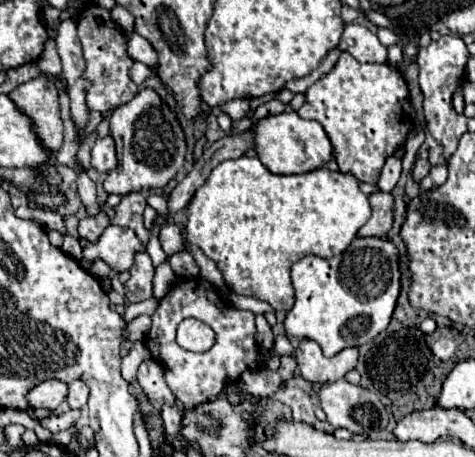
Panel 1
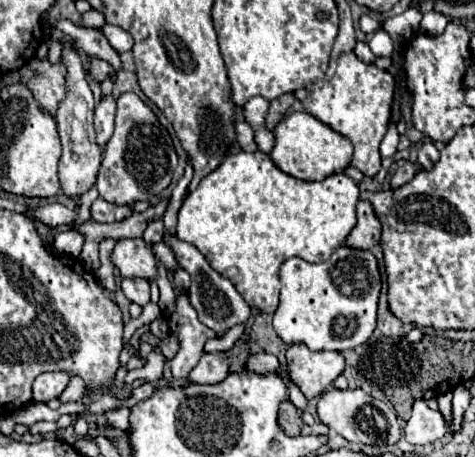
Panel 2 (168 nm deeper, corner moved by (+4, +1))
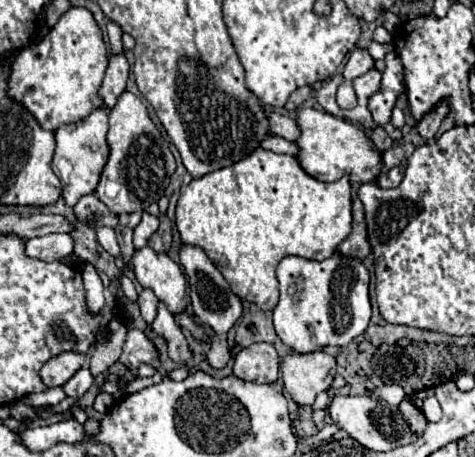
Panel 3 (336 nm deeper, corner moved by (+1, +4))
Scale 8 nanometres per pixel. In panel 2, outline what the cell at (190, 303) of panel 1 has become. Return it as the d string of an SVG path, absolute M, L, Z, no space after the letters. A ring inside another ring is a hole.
M186 293L176 297L176 309L174 313L166 315L166 321L170 335L174 335L180 345L178 353L170 361L170 369L174 379L186 381L188 373L198 365L200 357L206 353L204 343L208 339L218 337L218 333L198 321L198 313L196 309L192 309L192 303L188 301Z

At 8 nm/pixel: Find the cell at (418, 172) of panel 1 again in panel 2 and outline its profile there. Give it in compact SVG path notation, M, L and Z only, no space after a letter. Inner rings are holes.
M406 161L398 171L396 171L396 175L392 177L392 187L402 187L402 185L406 185L408 181L412 181L412 177L418 173L418 169L416 169L416 165L412 163L412 161Z

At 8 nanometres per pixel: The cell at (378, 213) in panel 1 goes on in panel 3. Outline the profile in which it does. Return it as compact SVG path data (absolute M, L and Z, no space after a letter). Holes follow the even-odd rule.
M353 200L353 230L347 236L347 240L339 246L339 252L343 256L353 256L359 260L365 260L371 252L369 240L367 240L367 226L365 226L365 218L363 218L363 204L361 200Z

